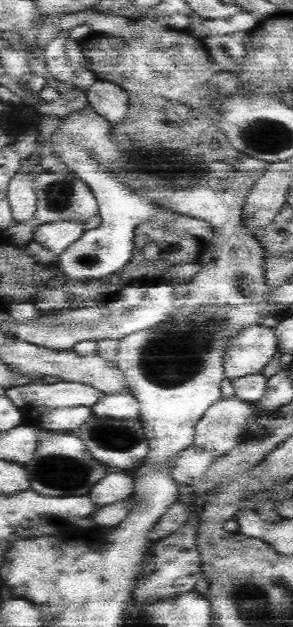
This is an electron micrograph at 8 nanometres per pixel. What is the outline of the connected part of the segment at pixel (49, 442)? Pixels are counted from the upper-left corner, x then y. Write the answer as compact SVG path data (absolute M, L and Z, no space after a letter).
M40 428L37 432L37 446L35 454L40 458L54 456L54 454L78 458L84 454L85 447L74 432L52 432L52 430L44 430L44 428Z

